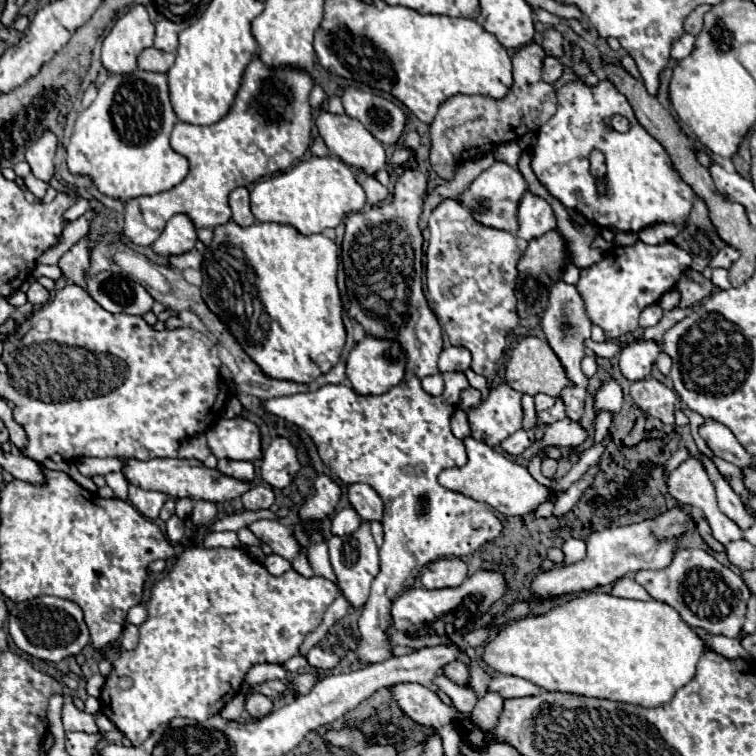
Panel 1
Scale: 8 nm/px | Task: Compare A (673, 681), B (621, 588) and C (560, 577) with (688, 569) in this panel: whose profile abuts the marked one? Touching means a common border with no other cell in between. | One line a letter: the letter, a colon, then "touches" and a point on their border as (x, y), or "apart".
A: touches (674, 609)
B: touches (641, 585)
C: touches (657, 569)

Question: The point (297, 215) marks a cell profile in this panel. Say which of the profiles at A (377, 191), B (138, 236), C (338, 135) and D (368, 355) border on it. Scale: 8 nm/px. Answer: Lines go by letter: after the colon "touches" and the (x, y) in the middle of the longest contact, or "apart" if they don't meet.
A: touches (363, 190)
B: touches (277, 173)
C: touches (340, 159)
D: apart

